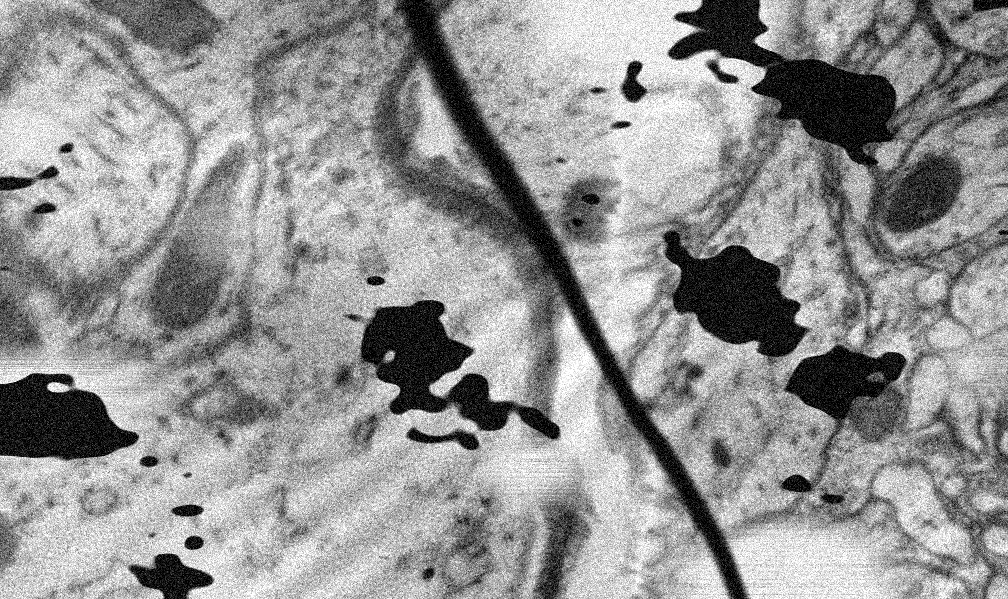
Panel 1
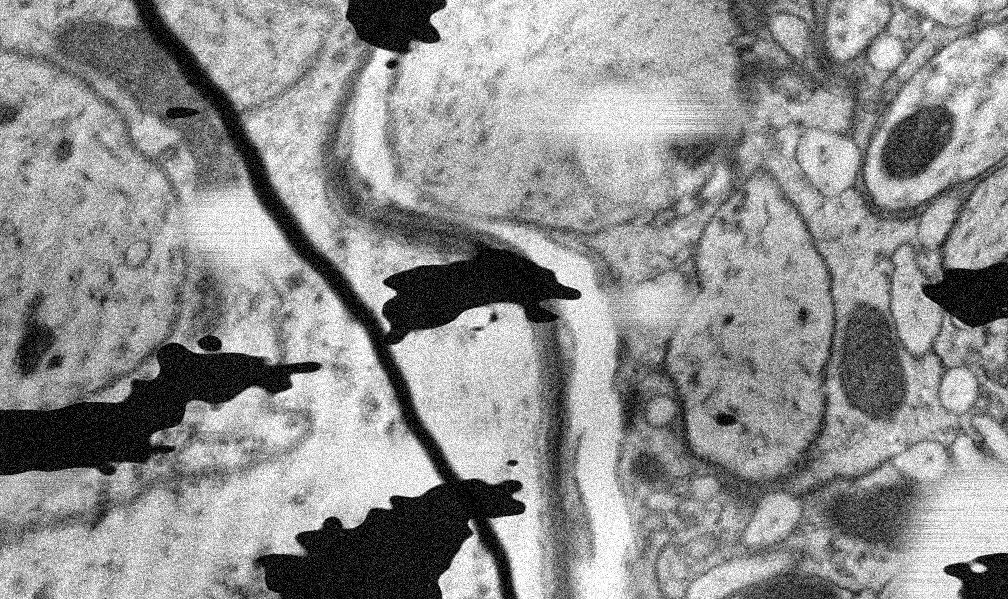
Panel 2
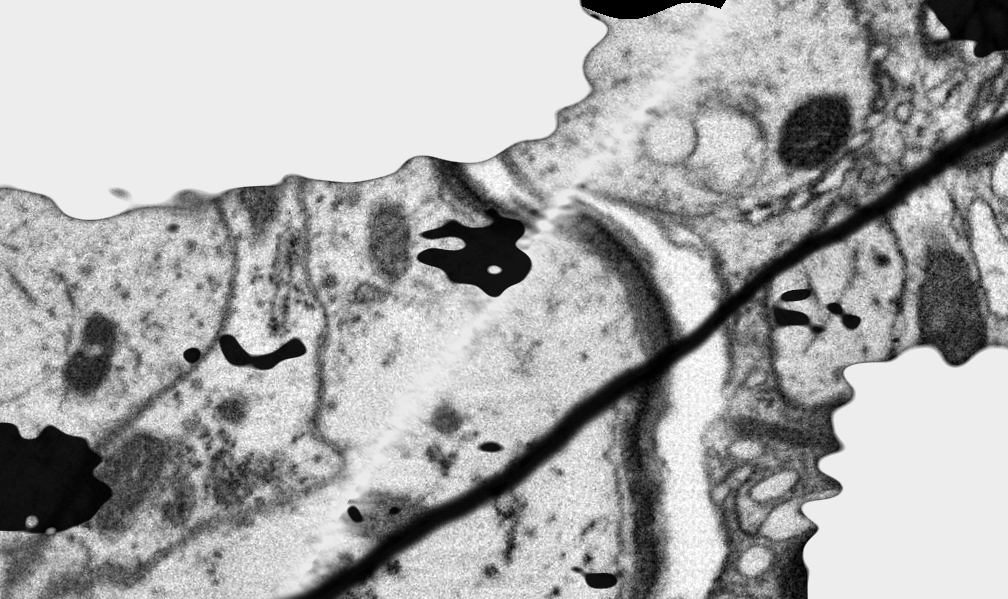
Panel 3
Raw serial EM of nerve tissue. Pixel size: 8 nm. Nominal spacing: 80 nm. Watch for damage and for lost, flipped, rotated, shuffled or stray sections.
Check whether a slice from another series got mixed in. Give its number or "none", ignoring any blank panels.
none

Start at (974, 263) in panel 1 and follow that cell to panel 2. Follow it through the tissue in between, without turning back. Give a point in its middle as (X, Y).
(1007, 210)

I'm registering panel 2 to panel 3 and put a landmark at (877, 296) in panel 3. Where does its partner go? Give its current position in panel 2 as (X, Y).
(801, 324)

